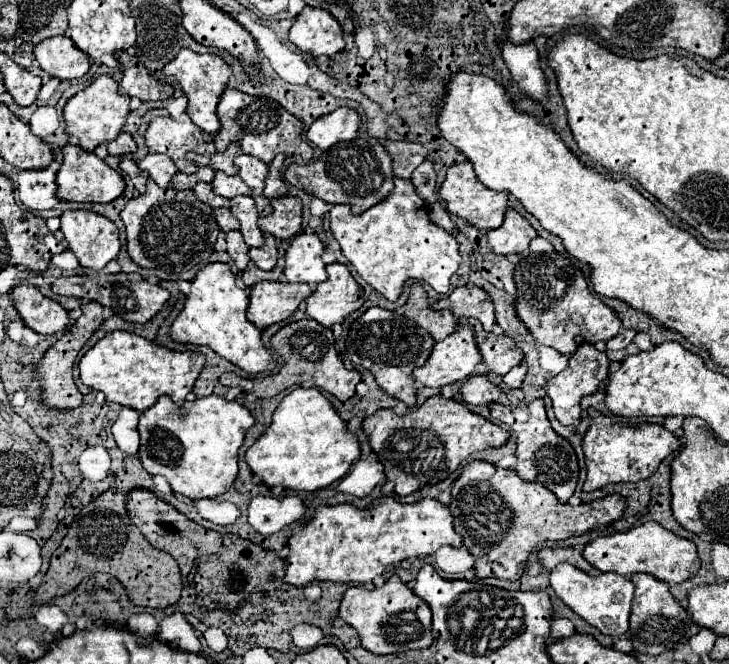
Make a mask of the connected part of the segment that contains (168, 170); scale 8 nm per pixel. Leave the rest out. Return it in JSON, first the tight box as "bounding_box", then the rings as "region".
{"bounding_box":[139,153,177,189],"region":[[[149,153],[145,159],[139,161],[139,167],[143,167],[143,171],[147,171],[151,179],[163,189],[169,187],[171,177],[177,173],[175,163],[167,155],[159,155],[159,153]]]}

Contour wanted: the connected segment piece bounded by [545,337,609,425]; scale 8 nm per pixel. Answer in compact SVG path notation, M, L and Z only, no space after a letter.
M576 337L575 341L578 344L578 349L571 355L567 369L561 371L559 375L555 375L555 377L547 383L547 387L545 387L545 389L547 389L547 395L549 395L551 401L553 401L555 417L557 417L557 421L559 421L561 425L577 425L577 423L581 421L581 407L579 407L581 397L593 395L593 393L599 389L599 385L601 385L601 383L607 379L607 375L609 375L609 357L607 357L603 351L597 351L594 345L587 343L582 337Z

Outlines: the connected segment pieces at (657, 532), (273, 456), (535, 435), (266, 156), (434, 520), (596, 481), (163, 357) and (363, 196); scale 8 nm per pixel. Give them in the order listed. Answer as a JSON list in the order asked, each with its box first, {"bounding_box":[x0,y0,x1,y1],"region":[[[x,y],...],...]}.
[{"bounding_box":[583,523,701,583],"region":[[[645,523],[625,533],[599,537],[585,547],[583,555],[601,573],[613,571],[625,577],[631,577],[633,573],[649,573],[665,583],[683,583],[691,579],[701,567],[695,543],[659,527],[659,523]]]},{"bounding_box":[247,387,359,491],"region":[[[297,387],[279,403],[269,429],[249,447],[247,463],[269,487],[281,485],[293,491],[317,491],[339,481],[359,455],[357,437],[347,429],[331,401],[319,389]]]},{"bounding_box":[503,399,579,503],"region":[[[535,399],[533,403],[527,403],[527,405],[509,405],[509,407],[503,405],[503,423],[519,439],[519,445],[517,445],[517,467],[515,467],[517,475],[523,481],[539,481],[551,493],[555,493],[561,503],[567,503],[569,497],[575,491],[577,477],[579,477],[577,455],[575,455],[573,447],[569,445],[569,441],[559,437],[551,429],[547,413],[545,413],[543,399]]]},{"bounding_box":[215,89,303,163],"region":[[[225,89],[221,95],[219,107],[217,107],[219,121],[223,123],[221,131],[215,137],[217,151],[223,151],[229,147],[229,143],[239,141],[241,151],[247,155],[253,155],[261,159],[263,163],[271,163],[275,155],[297,155],[301,153],[301,133],[303,133],[303,121],[299,121],[295,115],[291,115],[287,109],[283,109],[279,103],[267,97],[253,97],[237,89]]]},{"bounding_box":[285,497,463,587],"region":[[[385,497],[385,501],[377,507],[369,509],[357,509],[349,503],[343,505],[323,505],[315,509],[313,519],[307,523],[305,529],[291,535],[289,539],[289,557],[287,561],[287,573],[285,583],[295,587],[305,587],[311,581],[341,581],[341,583],[371,583],[377,575],[381,575],[389,565],[397,565],[405,559],[425,559],[433,555],[439,547],[451,545],[461,547],[463,539],[453,529],[453,515],[447,505],[441,505],[437,499],[421,499],[411,505],[397,503],[391,497]]]},{"bounding_box":[583,409,679,491],"region":[[[589,409],[591,427],[583,437],[583,453],[587,463],[587,479],[583,491],[595,491],[609,483],[627,483],[627,481],[641,481],[651,477],[659,463],[679,449],[679,437],[655,423],[639,423],[639,425],[623,425],[603,413]]]},{"bounding_box":[79,331,205,413],"region":[[[115,331],[103,337],[95,347],[91,347],[83,355],[79,363],[81,381],[87,387],[105,393],[109,403],[125,405],[139,413],[153,407],[161,395],[167,395],[177,405],[183,405],[187,393],[191,393],[203,367],[205,367],[203,353],[195,351],[177,353],[127,331]]]},{"bounding_box":[285,137,393,215],"region":[[[373,137],[369,139],[353,139],[353,141],[341,141],[333,145],[329,151],[325,151],[317,161],[309,165],[289,165],[285,169],[285,179],[299,187],[305,189],[307,193],[327,201],[327,203],[347,203],[351,205],[351,211],[355,215],[367,211],[375,203],[383,201],[389,197],[393,191],[393,169],[391,169],[391,155],[385,151],[385,147],[375,141]]]}]

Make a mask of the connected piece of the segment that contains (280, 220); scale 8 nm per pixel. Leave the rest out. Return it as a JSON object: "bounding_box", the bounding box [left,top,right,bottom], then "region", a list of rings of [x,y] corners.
{"bounding_box":[259,197,303,239],"region":[[[295,197],[271,199],[273,215],[259,219],[259,229],[271,233],[275,239],[291,239],[301,231],[303,221],[303,203]]]}

